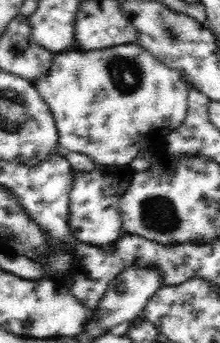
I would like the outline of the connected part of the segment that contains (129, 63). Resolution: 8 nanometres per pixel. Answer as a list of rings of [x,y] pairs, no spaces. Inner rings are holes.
[[[136,43],[101,50],[74,47],[54,52],[49,72],[36,78],[33,83],[51,109],[60,148],[69,153],[87,154],[106,167],[129,165],[139,154],[139,149],[149,146],[154,138],[165,140],[170,132],[183,126],[189,112],[189,86],[184,76],[159,62]]]

